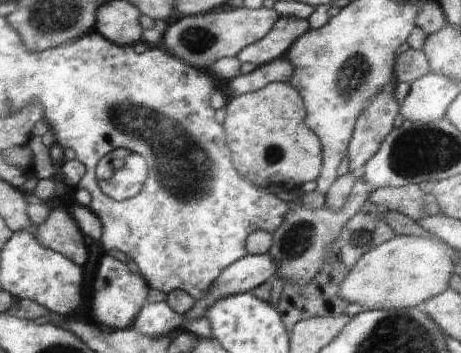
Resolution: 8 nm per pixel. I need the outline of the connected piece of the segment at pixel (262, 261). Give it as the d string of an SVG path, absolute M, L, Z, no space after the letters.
M250 254L238 259L232 266L226 269L220 278L213 284L213 289L204 299L196 301L192 311L186 314L190 319L202 317L208 309L208 305L214 305L218 299L234 293L251 291L258 285L271 279L278 274L278 265L274 257L269 254Z

